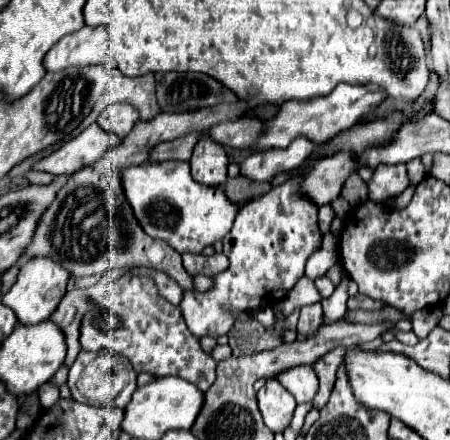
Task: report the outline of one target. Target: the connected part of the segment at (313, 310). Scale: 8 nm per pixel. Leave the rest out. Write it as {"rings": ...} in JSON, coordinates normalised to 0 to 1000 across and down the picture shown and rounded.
{"rings":[[[693,691],[693,695],[676,695],[667,705],[667,723],[662,723],[662,759],[684,759],[693,764],[716,736],[716,695],[711,691]]]}

